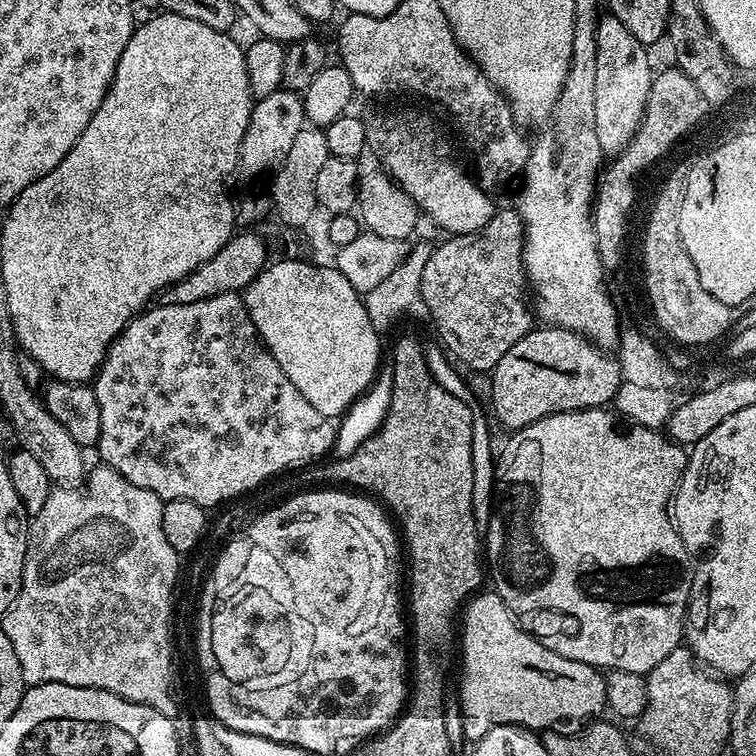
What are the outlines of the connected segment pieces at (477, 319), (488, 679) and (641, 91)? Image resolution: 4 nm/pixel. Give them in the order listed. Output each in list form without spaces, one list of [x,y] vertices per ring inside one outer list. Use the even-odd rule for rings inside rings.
[[[501,207],[492,215],[490,222],[482,226],[482,230],[474,230],[461,236],[452,234],[444,239],[435,245],[433,254],[427,259],[423,280],[431,323],[436,323],[436,332],[440,335],[439,343],[456,360],[460,359],[466,367],[473,368],[476,372],[491,373],[498,362],[502,362],[502,354],[506,354],[506,350],[510,350],[514,342],[518,342],[534,327],[534,312],[526,295],[524,224],[515,207]]]
[[[496,591],[483,592],[467,601],[458,628],[458,660],[464,663],[460,728],[468,742],[480,740],[494,726],[503,724],[548,730],[563,720],[599,717],[596,715],[603,713],[608,703],[605,673],[586,662],[562,658],[520,626]]]
[[[610,14],[601,15],[598,22],[598,71],[594,77],[594,131],[598,134],[598,146],[605,154],[618,154],[634,138],[640,120],[644,117],[644,107],[652,89],[654,67],[648,61],[649,49],[618,18]]]

